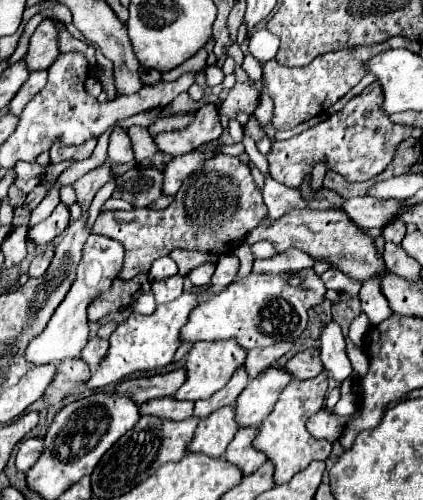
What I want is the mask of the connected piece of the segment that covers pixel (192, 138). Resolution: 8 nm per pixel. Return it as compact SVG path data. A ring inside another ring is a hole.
M205 104L203 108L195 112L193 122L187 128L157 134L153 140L161 152L169 156L179 156L179 154L195 150L197 146L205 142L217 140L221 132L223 132L223 126L221 126L215 104Z

